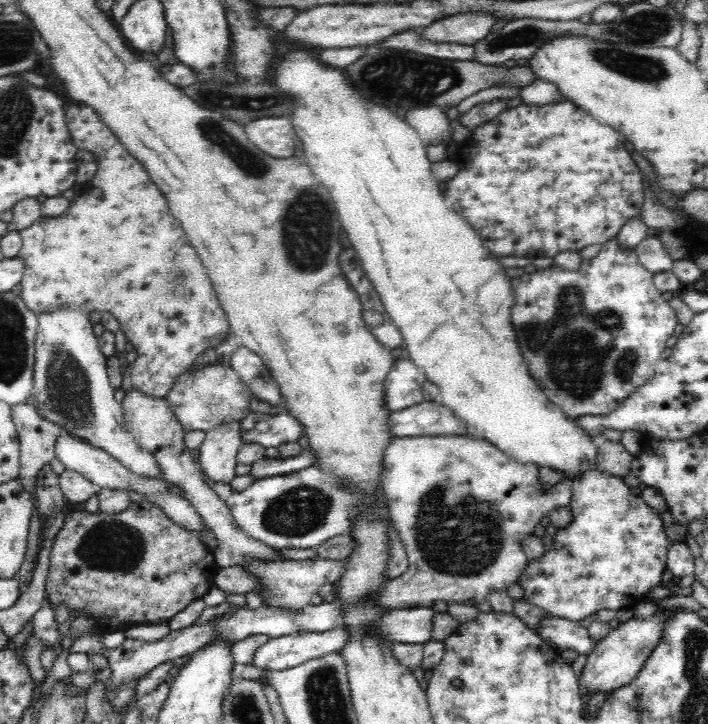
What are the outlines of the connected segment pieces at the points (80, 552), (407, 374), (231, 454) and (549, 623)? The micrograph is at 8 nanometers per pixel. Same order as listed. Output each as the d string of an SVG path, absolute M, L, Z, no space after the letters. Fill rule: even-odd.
M143 499L141 503L133 503L128 507L125 508L122 512L119 513L107 513L102 512L101 510L98 510L95 513L90 513L87 510L85 511L75 511L70 512L69 514L66 514L64 516L64 522L62 522L62 528L58 530L53 538L52 538L52 548L50 548L50 556L48 556L48 574L46 574L46 582L45 582L45 594L46 599L52 607L54 607L54 610L57 608L61 608L62 606L66 608L66 610L69 612L70 615L74 615L74 618L78 616L88 616L88 618L92 618L94 622L96 623L96 629L99 631L100 635L105 636L109 633L114 632L120 632L125 631L128 628L134 628L134 626L140 626L140 625L150 625L150 624L168 624L169 620L178 614L180 610L184 610L186 606L188 606L188 603L191 603L193 600L196 599L202 599L202 596L210 590L211 587L213 587L214 582L214 576L216 576L216 572L219 569L219 567L216 564L214 555L214 551L211 550L209 547L207 547L202 541L200 541L200 536L196 535L196 533L192 531L188 531L184 529L184 527L180 527L180 525L176 525L174 521L168 519L166 515L164 515L164 512L160 511L160 507L156 507L156 505L152 504L152 502L146 501L146 499Z
M398 358L391 366L385 384L388 410L402 410L423 401L422 386L427 381L424 369L416 367L410 359Z
M240 423L220 426L206 432L198 448L198 466L202 476L210 483L229 484L235 477L236 455L242 446Z
M550 617L542 621L542 628L538 635L545 641L545 643L552 645L552 648L557 648L558 651L572 651L579 655L590 656L596 650L598 642L592 640L587 628L583 628L579 622L566 620L560 617Z

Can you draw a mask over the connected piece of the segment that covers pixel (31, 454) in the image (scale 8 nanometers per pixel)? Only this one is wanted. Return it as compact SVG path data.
M25 402L15 403L11 407L11 417L13 418L20 441L19 479L28 492L35 494L37 474L43 466L46 466L51 460L56 458L55 444L57 443L58 437L62 436L65 431L55 426L52 422L47 422L45 418L42 418L38 414L34 405Z

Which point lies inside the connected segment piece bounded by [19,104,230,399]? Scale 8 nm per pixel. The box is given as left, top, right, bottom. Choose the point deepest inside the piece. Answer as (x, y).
(107, 253)

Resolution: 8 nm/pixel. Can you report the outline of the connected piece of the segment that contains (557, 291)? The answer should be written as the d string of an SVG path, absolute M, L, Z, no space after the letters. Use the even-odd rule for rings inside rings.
M639 218L628 220L628 224L624 224L624 228L620 230L614 239L610 239L602 245L601 251L596 257L583 259L578 270L568 271L560 266L552 266L552 268L526 273L521 277L522 280L520 280L520 277L512 280L512 288L516 292L516 304L512 308L512 326L514 326L516 336L520 340L520 350L524 354L526 364L528 364L530 376L538 382L538 387L542 389L548 400L560 408L564 415L570 419L576 416L608 414L632 392L632 388L646 384L646 381L651 376L654 376L656 364L661 359L660 354L666 348L666 340L672 336L675 326L679 324L674 311L676 304L669 302L665 294L655 288L653 284L654 275L640 264L637 254L634 252L634 248L647 237L646 231L648 230Z

